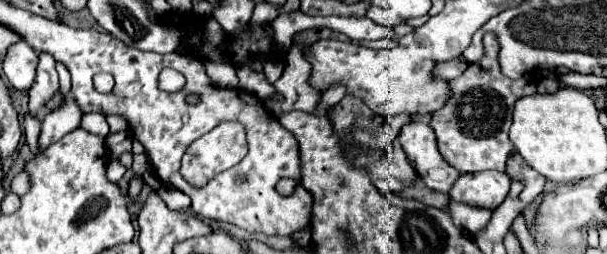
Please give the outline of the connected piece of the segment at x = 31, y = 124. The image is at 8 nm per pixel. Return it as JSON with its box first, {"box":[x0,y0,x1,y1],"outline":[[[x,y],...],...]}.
{"box":[23,113,41,153],"outline":[[[29,113],[25,115],[23,119],[23,127],[25,127],[25,137],[27,137],[27,143],[31,147],[33,153],[39,153],[39,147],[35,145],[37,143],[37,137],[39,137],[39,127],[41,127],[41,121],[37,117],[31,117]]]}

